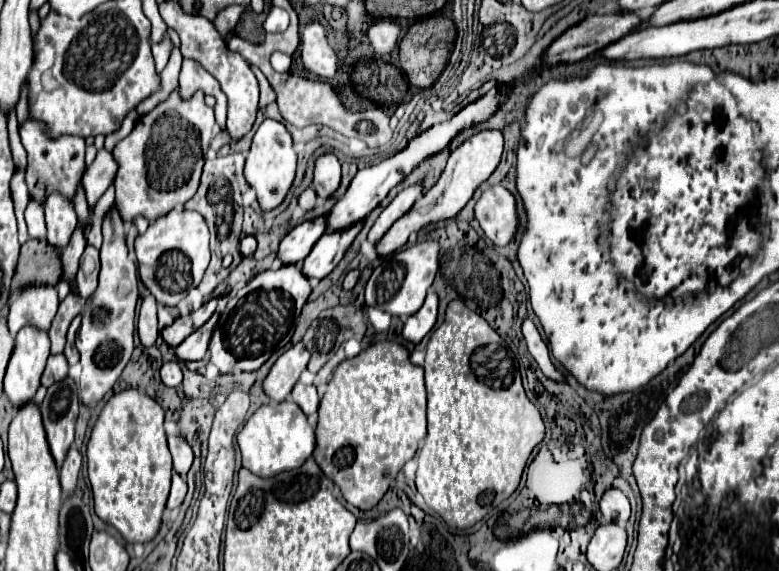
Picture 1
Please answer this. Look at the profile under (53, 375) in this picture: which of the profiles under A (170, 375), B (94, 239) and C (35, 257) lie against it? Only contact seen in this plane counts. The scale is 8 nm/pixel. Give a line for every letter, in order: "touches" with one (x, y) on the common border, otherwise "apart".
A: apart
B: apart
C: apart

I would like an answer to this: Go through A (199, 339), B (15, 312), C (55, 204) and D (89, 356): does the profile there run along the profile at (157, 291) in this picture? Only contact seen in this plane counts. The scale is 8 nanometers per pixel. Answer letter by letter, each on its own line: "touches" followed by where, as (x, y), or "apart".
A: apart
B: apart
C: apart
D: touches (137, 271)

